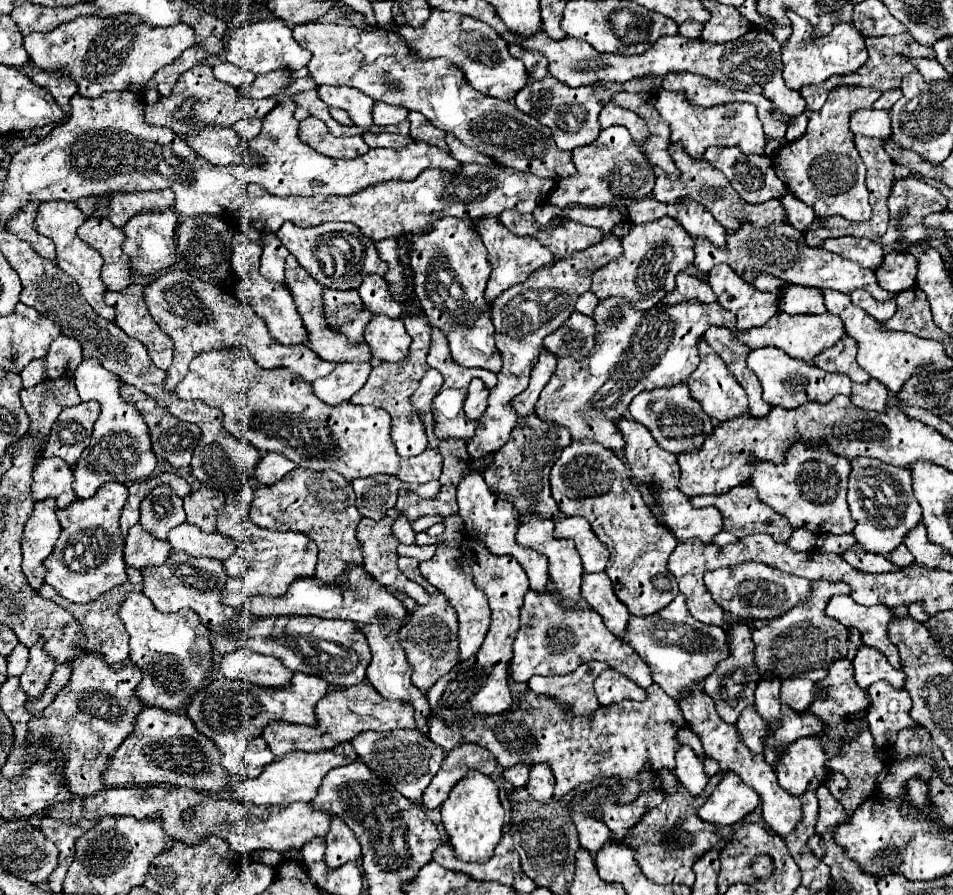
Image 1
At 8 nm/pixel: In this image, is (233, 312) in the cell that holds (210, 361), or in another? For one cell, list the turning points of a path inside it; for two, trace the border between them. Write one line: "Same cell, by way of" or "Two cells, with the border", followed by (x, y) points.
Two cells, with the border (175, 391), (176, 386), (186, 377), (190, 362), (195, 357), (198, 357), (200, 352), (240, 347), (252, 356), (258, 366), (267, 369)

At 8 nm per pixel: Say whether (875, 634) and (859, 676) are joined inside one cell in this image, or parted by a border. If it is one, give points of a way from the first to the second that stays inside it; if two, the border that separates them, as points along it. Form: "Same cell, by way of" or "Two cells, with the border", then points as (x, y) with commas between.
Two cells, with the border (865, 645), (869, 646), (870, 648), (878, 650), (879, 653), (882, 653), (888, 659), (888, 662), (895, 669), (902, 669)

